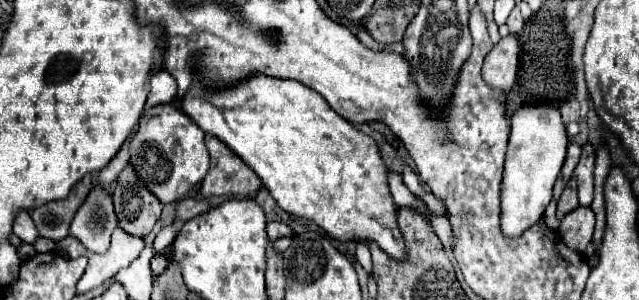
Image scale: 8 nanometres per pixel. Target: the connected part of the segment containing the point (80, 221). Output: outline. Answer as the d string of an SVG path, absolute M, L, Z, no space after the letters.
M93 183L87 201L81 203L71 221L69 235L79 239L89 251L105 253L109 249L109 239L115 229L117 215L113 209L111 193L99 183Z

